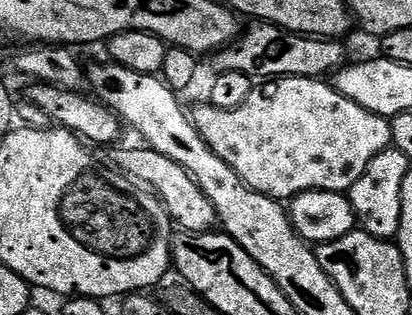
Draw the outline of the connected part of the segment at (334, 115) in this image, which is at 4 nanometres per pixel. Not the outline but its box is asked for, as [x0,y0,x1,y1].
[191,77,391,200]

